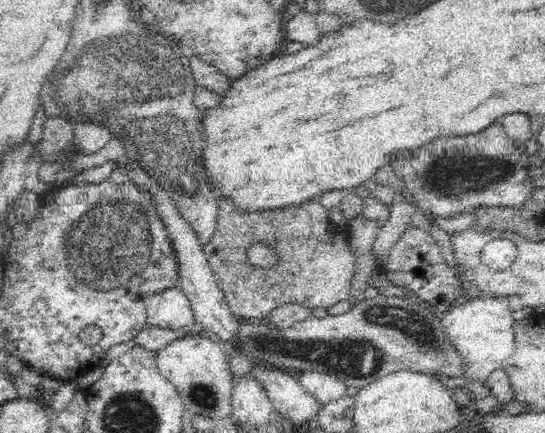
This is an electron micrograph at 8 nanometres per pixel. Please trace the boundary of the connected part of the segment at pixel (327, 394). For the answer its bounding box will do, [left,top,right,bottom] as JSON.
[298,371,348,406]

